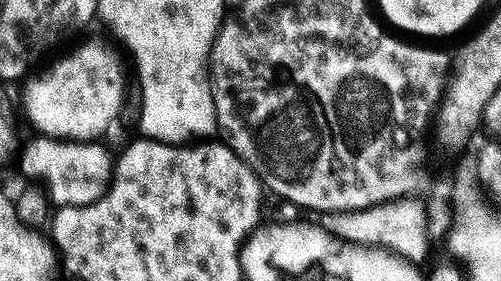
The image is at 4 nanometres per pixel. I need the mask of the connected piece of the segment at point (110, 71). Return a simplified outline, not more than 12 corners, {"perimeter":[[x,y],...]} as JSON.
{"perimeter":[[83,42],[23,90],[40,135],[95,140],[123,106],[123,62]]}

